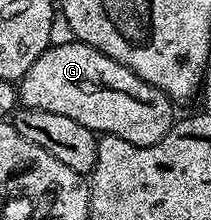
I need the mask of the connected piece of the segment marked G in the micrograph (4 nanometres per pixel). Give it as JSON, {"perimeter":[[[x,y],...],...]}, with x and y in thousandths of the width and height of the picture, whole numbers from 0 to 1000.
{"perimeter":[[[370,186],[227,214],[109,336],[81,409],[109,486],[289,514],[289,532],[327,532],[365,568],[403,568],[403,586],[469,614],[550,614],[654,668],[763,641],[839,541],[810,491],[820,459],[777,414],[706,386],[536,259]]]}

